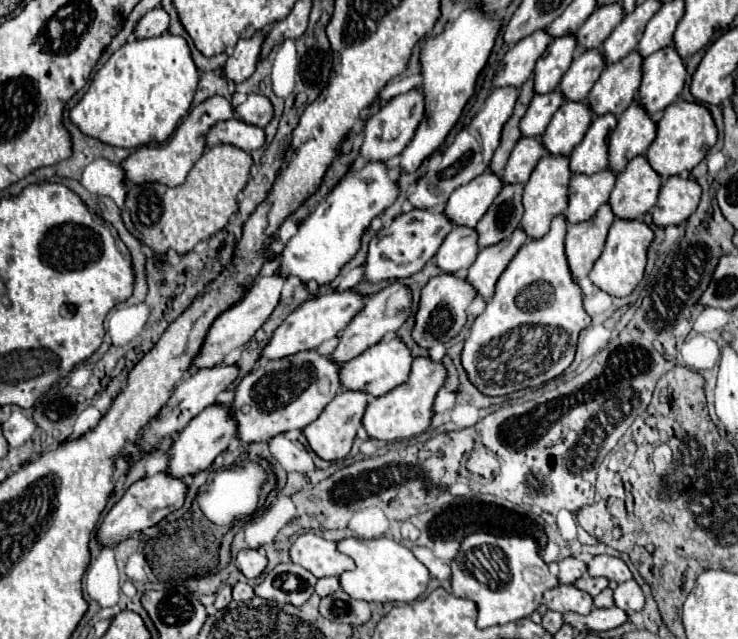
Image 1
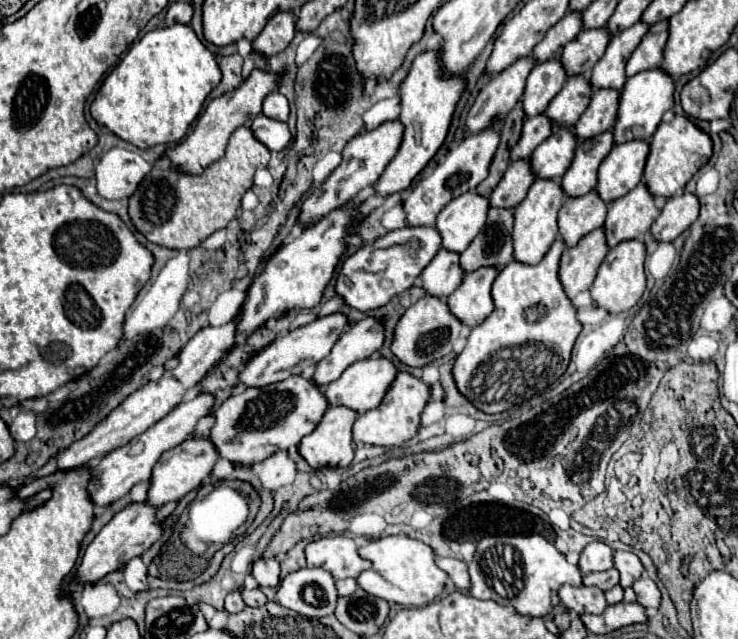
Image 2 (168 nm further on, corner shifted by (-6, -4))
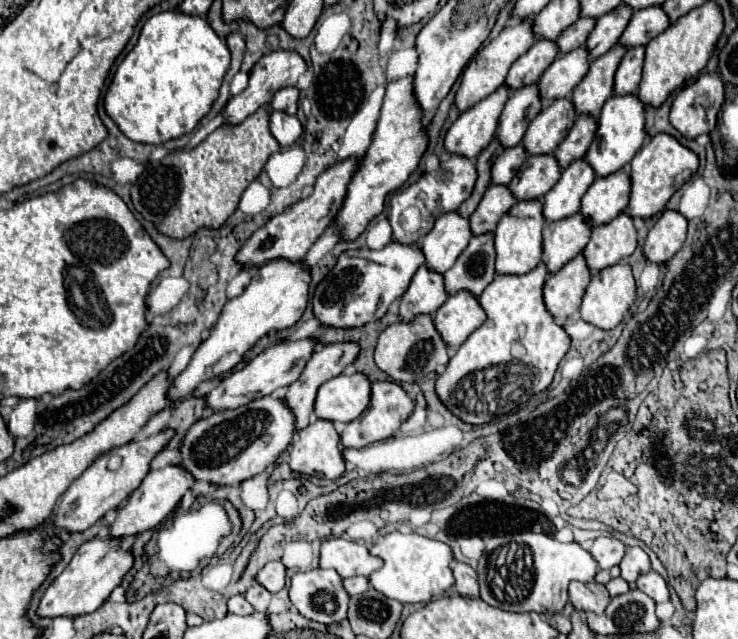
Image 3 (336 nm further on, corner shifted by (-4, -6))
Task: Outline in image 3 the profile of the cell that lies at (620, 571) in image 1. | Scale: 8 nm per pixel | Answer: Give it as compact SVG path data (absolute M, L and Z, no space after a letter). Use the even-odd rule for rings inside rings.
M628 548L626 556L620 562L622 578L628 584L634 584L640 574L646 574L650 570L650 558L642 548Z

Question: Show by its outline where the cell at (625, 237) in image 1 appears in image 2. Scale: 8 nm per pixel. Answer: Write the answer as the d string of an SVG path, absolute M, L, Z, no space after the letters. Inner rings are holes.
M632 240L632 242L622 242L616 246L616 250L610 250L604 258L604 262L598 268L598 276L590 288L590 296L596 306L608 310L608 312L626 312L636 302L642 298L646 290L646 276L644 276L644 258L646 258L646 248L642 242Z

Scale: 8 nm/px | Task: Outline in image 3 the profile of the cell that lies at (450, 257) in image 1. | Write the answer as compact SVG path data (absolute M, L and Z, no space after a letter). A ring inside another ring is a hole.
M420 266L414 274L408 290L400 302L400 318L410 322L418 314L434 314L448 298L444 280L440 272L430 272L430 268Z

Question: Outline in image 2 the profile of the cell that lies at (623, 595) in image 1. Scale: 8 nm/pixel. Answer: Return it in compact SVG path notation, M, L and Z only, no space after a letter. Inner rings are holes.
M642 576L634 582L634 592L638 596L638 602L646 608L658 608L660 602L662 602L662 594L660 594L660 588L656 586L656 582L648 576Z

